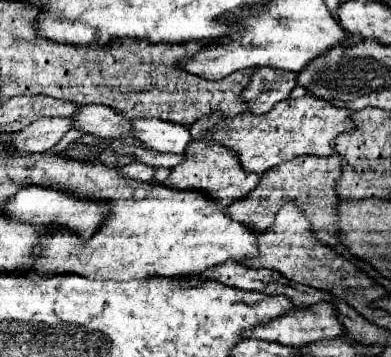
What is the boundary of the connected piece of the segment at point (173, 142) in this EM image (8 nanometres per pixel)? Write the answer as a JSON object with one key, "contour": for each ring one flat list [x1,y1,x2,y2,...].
{"contour":[[138,118,134,122,134,134,136,140,140,140,144,146,160,152,172,152,172,154,184,154,190,146,190,130,176,122,156,120,156,118]]}

